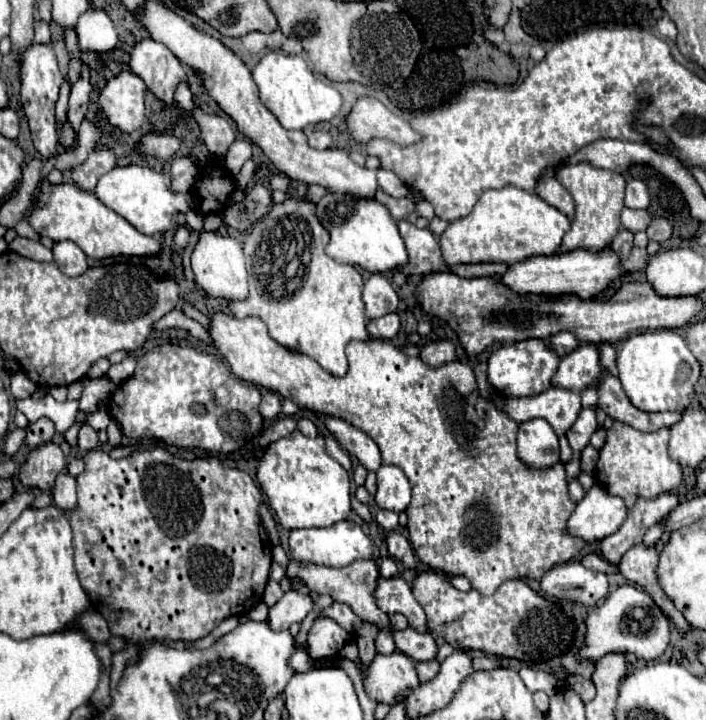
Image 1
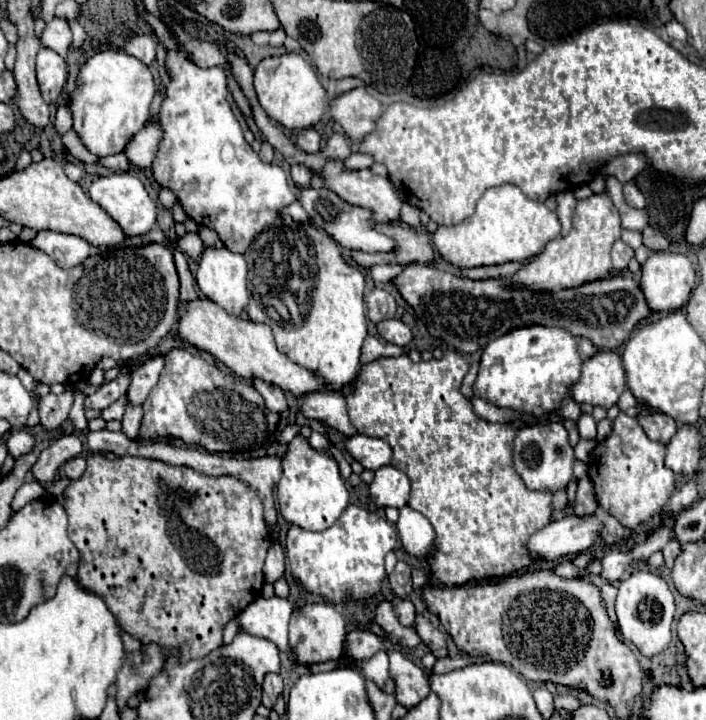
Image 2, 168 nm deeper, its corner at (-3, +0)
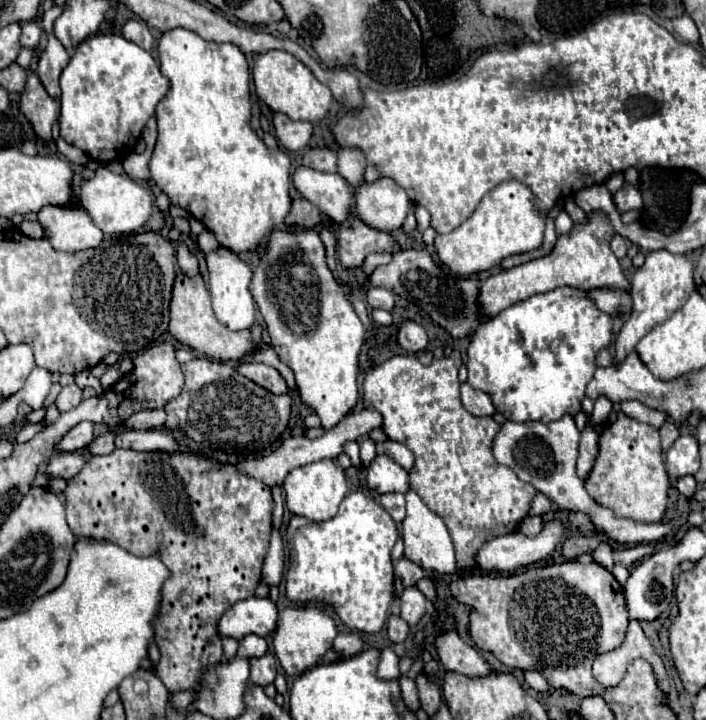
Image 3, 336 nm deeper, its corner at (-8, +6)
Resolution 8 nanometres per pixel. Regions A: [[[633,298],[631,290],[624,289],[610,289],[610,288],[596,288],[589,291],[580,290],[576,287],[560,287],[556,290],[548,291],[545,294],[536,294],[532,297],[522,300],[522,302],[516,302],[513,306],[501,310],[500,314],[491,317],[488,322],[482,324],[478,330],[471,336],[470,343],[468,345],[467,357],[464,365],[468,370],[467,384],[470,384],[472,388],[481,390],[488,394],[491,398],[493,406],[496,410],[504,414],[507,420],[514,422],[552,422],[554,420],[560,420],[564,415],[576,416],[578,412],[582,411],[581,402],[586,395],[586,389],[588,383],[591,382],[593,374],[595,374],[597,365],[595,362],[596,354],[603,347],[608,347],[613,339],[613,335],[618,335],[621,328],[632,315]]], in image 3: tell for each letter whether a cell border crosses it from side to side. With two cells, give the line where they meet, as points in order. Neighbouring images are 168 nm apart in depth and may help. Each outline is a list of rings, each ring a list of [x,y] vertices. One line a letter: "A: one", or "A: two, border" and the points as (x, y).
A: two, border (587, 291), (586, 295), (611, 319), (611, 331), (613, 334)

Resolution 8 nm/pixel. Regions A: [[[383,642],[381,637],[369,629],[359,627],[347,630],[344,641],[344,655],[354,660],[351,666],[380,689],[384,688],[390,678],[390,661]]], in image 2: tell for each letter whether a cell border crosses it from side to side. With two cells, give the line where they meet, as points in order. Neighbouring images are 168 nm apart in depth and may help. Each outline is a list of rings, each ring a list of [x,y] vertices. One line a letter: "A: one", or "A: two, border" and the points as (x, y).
A: two, border (383, 650), (377, 651), (367, 659), (354, 661)

